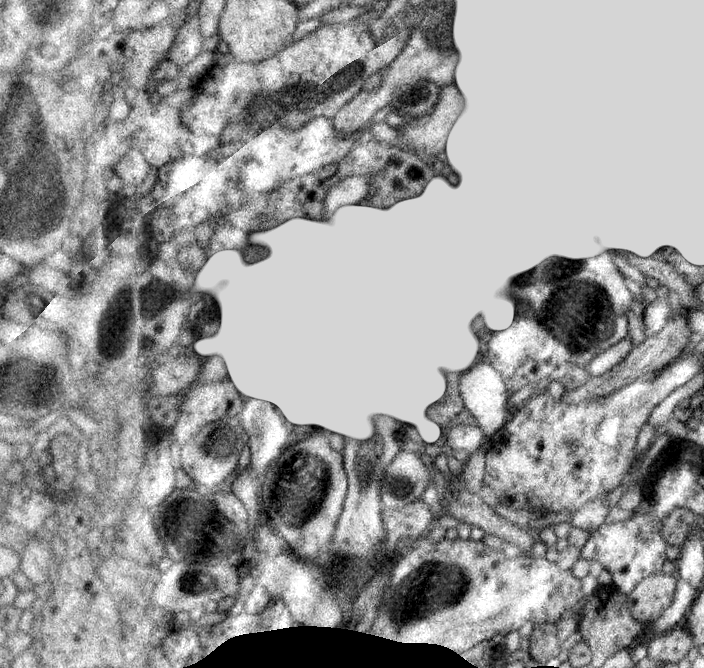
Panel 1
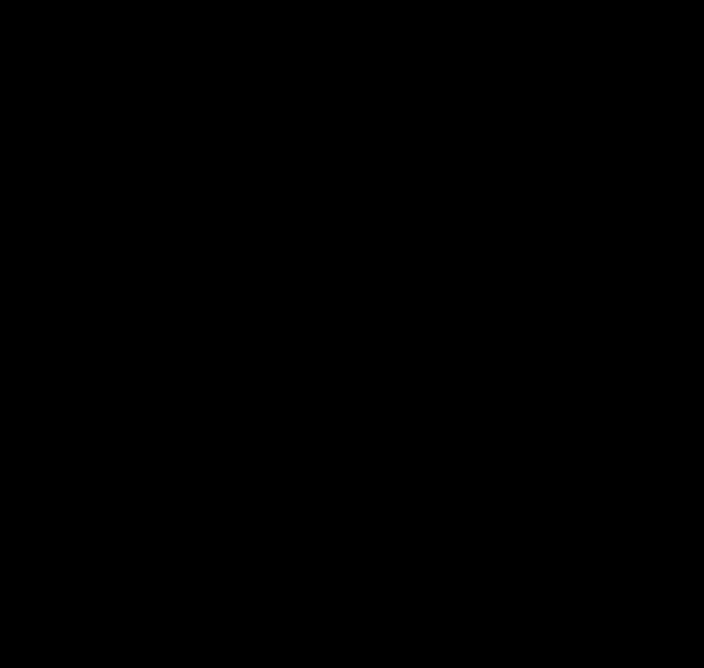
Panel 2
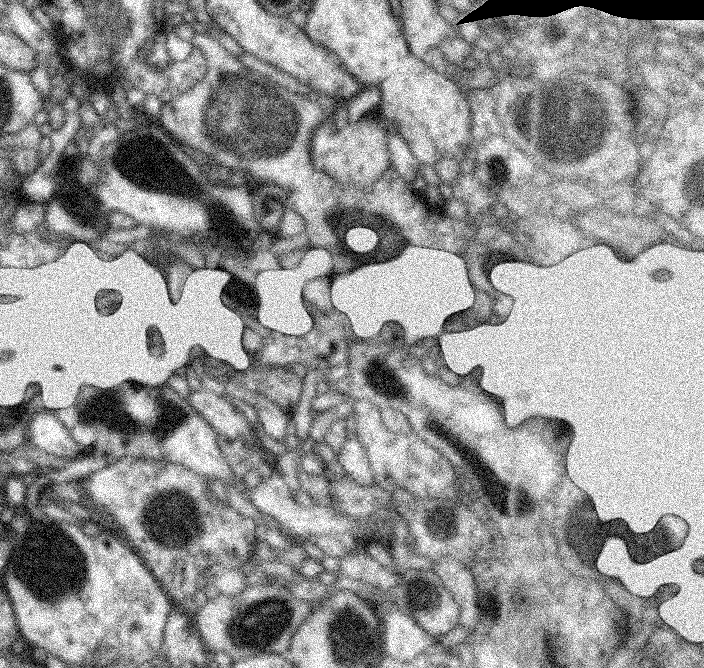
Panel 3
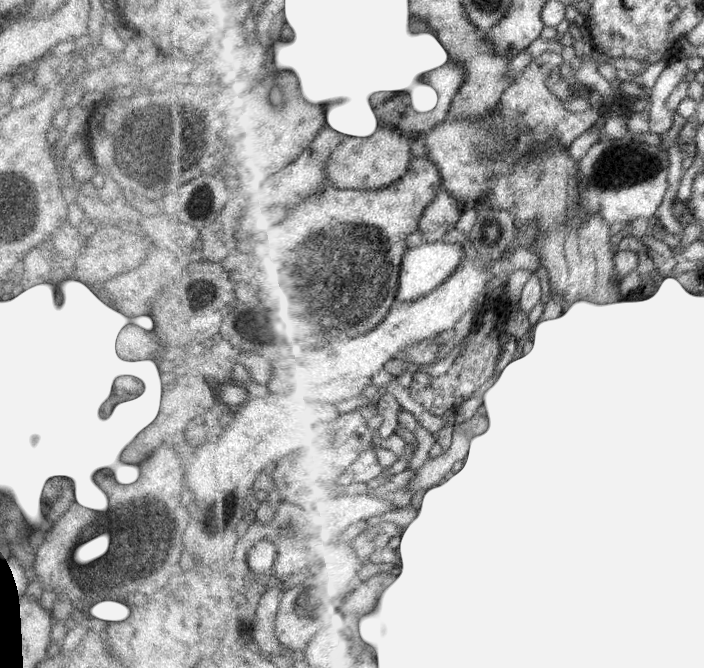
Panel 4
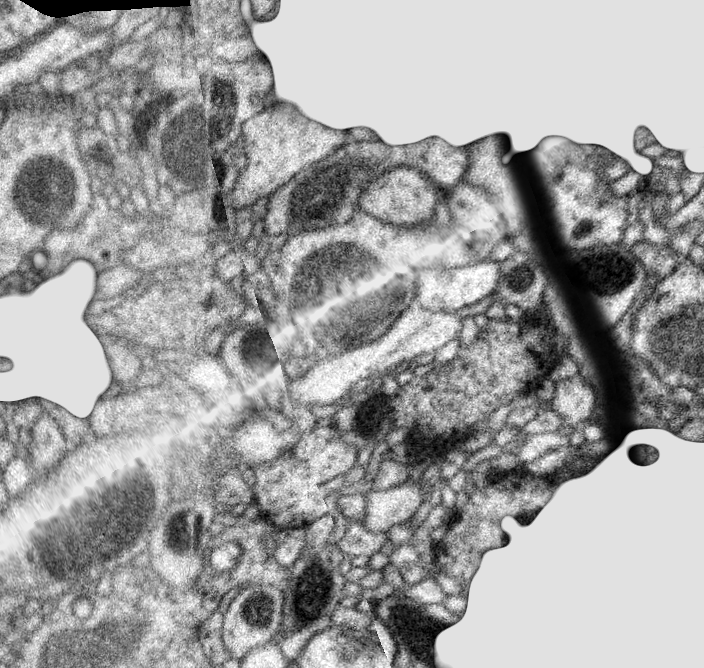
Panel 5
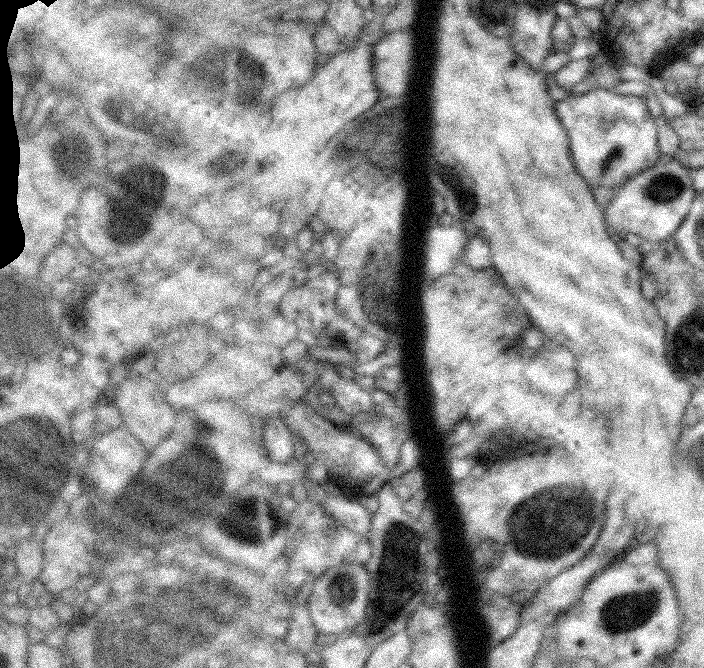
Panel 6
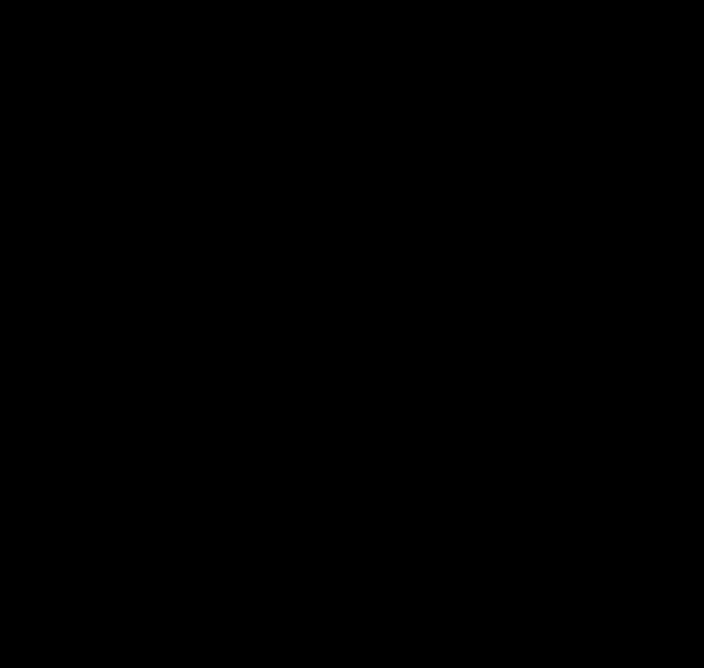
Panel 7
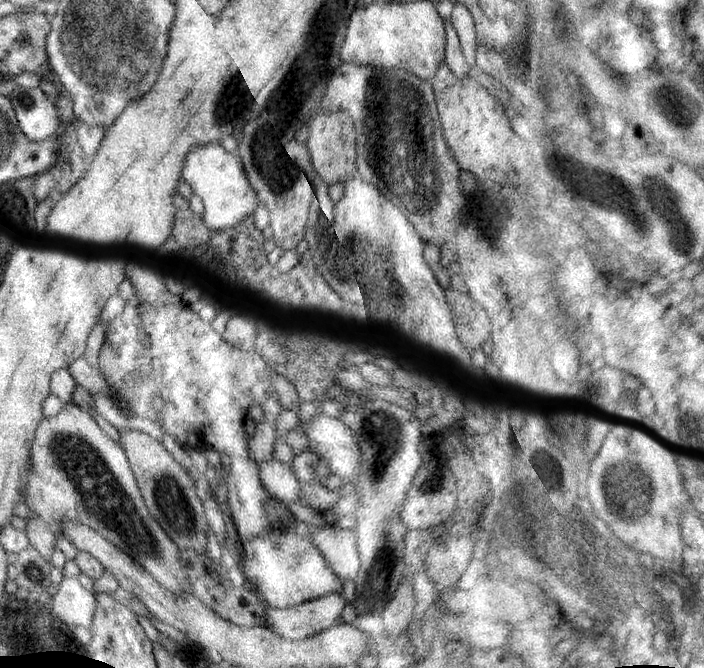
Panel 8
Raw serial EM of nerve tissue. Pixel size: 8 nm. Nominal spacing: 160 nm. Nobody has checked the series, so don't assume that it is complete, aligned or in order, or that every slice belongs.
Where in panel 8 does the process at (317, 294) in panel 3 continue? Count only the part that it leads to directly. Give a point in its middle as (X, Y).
(226, 201)

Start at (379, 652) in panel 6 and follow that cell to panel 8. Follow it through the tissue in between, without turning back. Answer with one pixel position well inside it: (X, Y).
(336, 549)

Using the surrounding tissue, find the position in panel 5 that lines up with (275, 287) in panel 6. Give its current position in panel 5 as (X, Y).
(220, 336)

